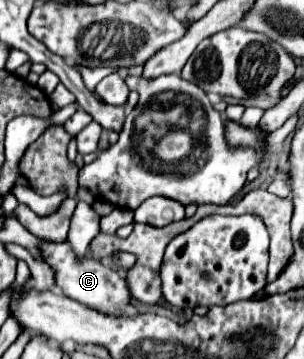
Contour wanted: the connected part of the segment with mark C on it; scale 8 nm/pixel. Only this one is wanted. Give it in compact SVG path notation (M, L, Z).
M66 241L42 243L40 255L42 255L42 261L50 265L54 271L54 285L70 299L84 303L88 307L96 307L98 311L104 311L104 313L114 313L114 315L124 315L126 309L130 307L130 291L126 289L124 279L118 275L118 271L110 269L102 261L96 261L92 257L76 259L72 247L68 247Z

